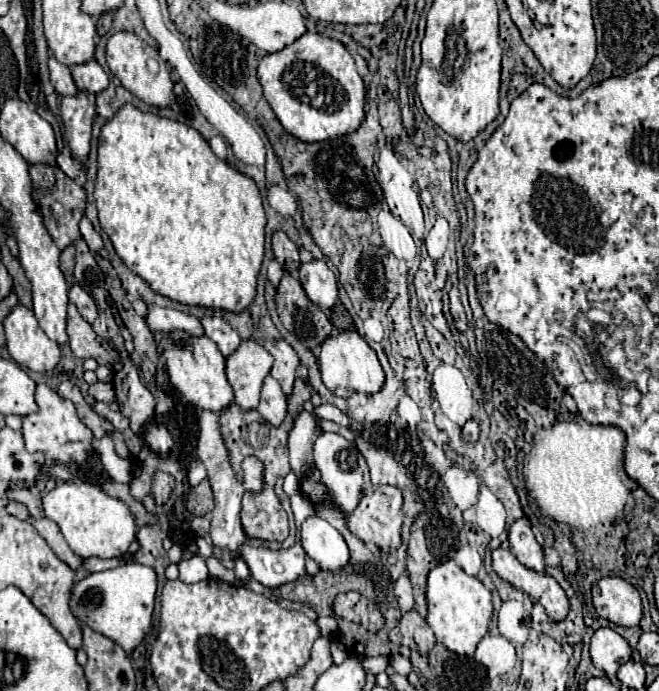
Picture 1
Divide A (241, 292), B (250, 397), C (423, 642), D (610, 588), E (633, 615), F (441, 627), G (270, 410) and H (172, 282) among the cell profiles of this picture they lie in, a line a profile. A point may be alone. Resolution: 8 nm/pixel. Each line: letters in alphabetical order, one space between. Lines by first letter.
A H
B
C
D E
F
G

